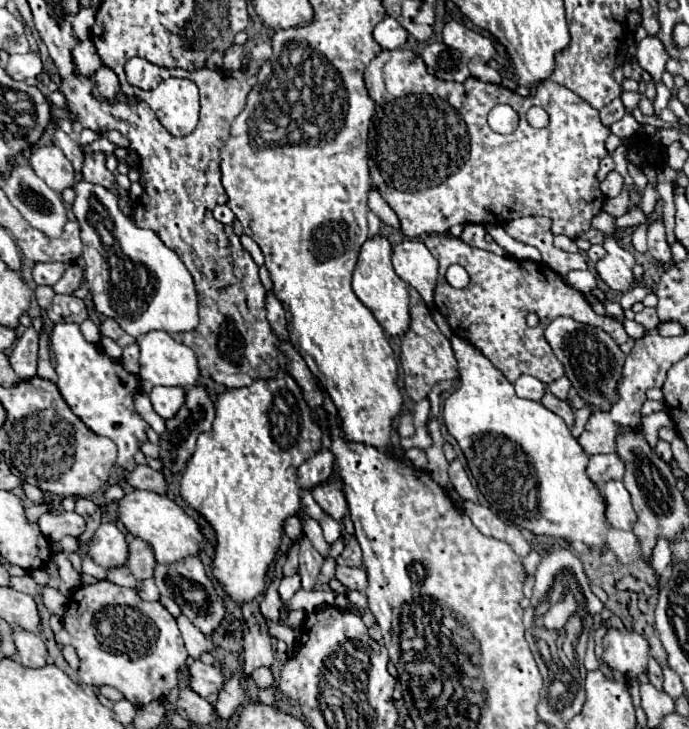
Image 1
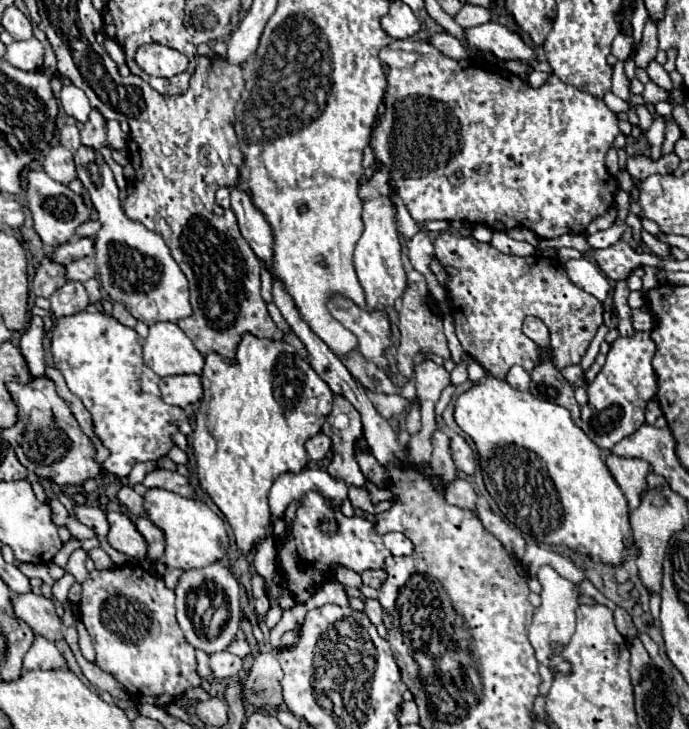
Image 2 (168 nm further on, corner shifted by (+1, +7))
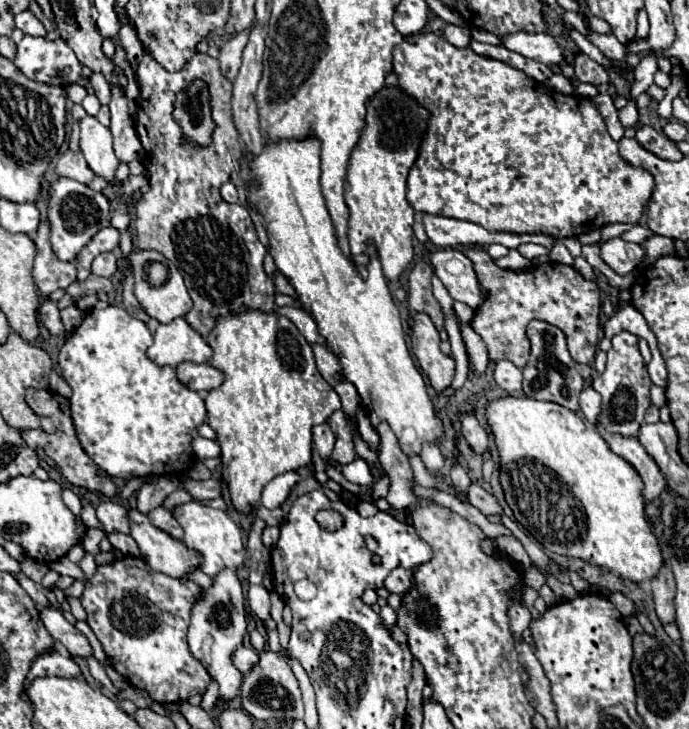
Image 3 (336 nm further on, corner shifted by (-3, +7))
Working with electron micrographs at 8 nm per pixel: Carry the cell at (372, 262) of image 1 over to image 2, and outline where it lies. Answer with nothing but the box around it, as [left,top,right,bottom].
[354,168,406,310]

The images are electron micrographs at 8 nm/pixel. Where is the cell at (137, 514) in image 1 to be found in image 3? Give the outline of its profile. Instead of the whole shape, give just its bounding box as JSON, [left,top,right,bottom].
[172,502,246,576]

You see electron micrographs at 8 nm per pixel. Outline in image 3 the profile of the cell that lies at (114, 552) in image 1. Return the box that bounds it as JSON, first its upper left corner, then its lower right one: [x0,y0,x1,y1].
[128,510,200,580]

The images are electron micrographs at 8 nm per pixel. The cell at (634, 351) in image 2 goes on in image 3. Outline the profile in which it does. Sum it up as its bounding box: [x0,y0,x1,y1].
[592,332,652,436]

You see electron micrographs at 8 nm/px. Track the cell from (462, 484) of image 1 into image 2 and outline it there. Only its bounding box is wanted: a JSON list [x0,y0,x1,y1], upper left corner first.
[452,434,476,476]

